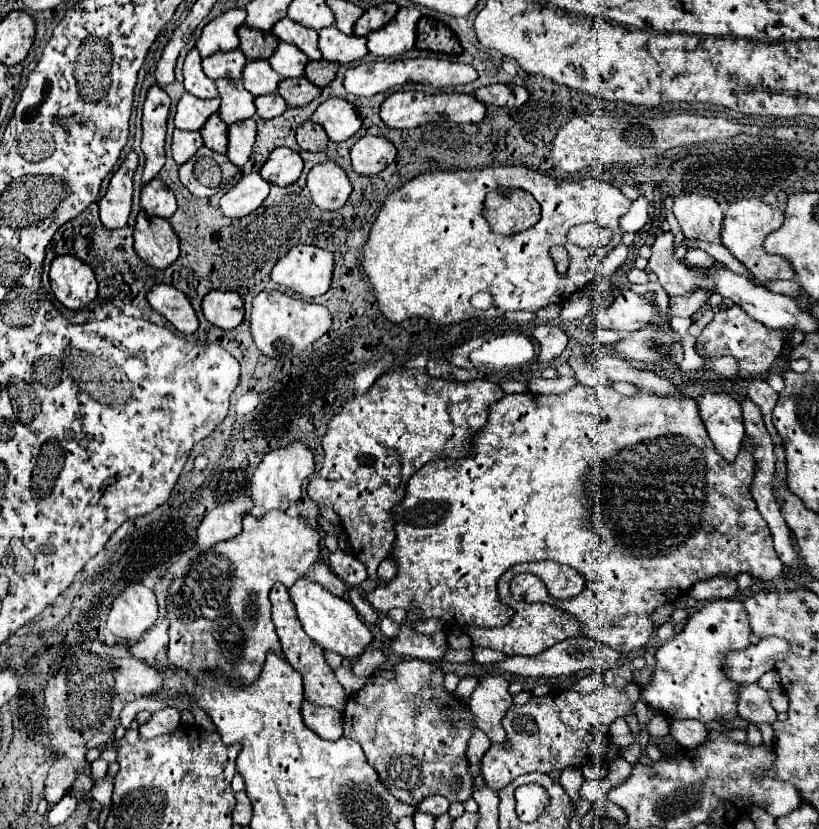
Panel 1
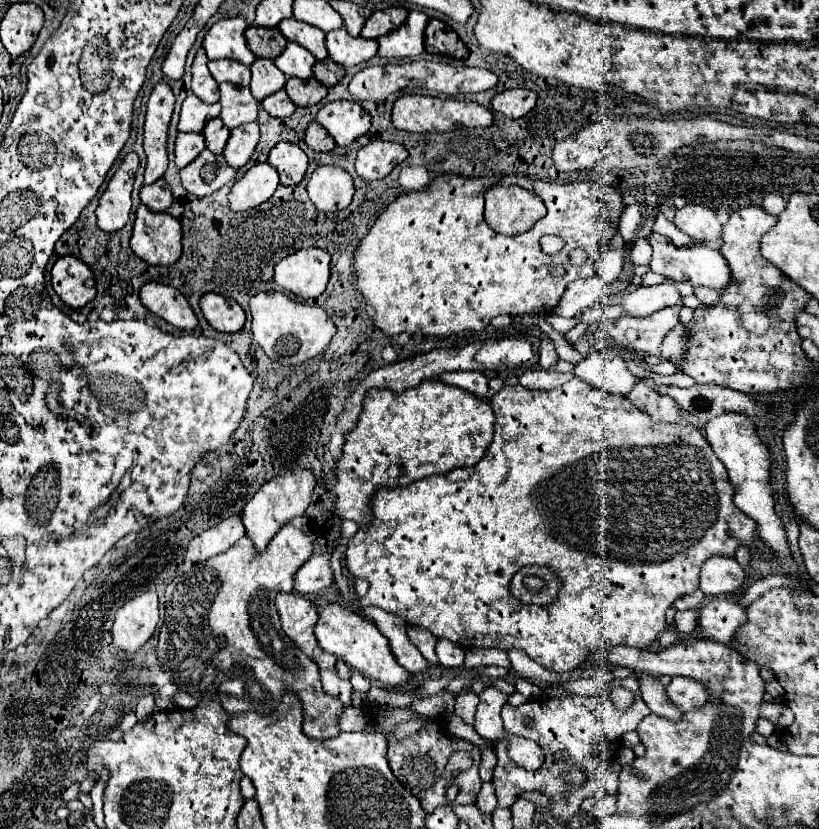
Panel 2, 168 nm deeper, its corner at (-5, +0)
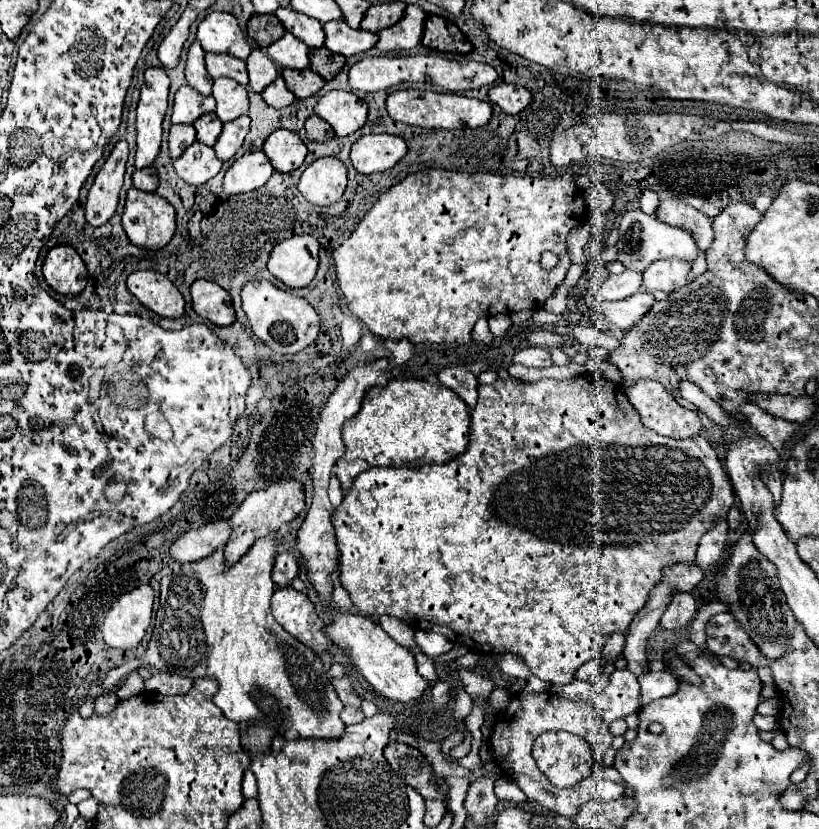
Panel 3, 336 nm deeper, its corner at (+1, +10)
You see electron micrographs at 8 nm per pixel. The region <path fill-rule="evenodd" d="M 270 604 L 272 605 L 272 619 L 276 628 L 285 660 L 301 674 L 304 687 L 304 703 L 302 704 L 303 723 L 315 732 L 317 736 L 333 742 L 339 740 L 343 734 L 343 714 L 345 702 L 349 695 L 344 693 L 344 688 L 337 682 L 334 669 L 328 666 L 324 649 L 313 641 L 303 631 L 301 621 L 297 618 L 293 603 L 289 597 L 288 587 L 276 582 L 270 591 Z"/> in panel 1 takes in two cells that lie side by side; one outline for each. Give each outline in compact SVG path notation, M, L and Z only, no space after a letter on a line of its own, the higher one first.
M276 582L270 591L270 604L272 605L272 619L276 628L285 660L301 674L304 687L304 701L320 707L331 707L338 712L345 709L345 702L349 695L344 693L344 688L337 682L334 676L334 669L328 666L324 649L317 642L313 641L303 631L301 621L297 618L293 603L289 597L288 587Z
M304 701L302 704L303 723L317 736L333 742L343 734L343 714L331 707L320 707Z

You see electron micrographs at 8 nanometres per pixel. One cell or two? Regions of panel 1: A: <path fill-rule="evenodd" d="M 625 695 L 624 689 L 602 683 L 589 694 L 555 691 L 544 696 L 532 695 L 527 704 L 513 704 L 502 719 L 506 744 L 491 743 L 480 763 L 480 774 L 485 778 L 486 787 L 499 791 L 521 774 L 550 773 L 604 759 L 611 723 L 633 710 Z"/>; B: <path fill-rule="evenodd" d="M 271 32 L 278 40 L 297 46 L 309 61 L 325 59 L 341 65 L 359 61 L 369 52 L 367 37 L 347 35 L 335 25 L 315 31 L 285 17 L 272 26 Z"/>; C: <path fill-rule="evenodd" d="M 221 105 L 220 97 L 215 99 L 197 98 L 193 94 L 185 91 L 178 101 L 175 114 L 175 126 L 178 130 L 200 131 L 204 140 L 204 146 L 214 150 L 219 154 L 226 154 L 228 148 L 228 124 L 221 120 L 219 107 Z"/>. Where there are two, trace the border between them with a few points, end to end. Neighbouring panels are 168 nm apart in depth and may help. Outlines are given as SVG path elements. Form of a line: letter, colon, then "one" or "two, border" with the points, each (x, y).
A: one
B: two, border (318, 31), (317, 47), (322, 58)
C: two, border (217, 111), (203, 124), (200, 130)

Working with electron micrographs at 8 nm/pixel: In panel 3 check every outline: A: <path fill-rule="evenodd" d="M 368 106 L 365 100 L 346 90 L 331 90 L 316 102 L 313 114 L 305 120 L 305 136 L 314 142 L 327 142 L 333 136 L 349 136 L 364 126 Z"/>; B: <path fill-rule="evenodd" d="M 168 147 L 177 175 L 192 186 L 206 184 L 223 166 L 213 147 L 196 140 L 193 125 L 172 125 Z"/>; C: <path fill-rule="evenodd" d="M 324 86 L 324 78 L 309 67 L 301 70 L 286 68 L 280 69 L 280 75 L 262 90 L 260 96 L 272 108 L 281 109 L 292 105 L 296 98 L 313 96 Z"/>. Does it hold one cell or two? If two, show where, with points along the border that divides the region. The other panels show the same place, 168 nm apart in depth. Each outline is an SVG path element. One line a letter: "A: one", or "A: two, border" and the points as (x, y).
A: two, border (313, 113), (319, 115), (332, 128), (335, 135)
B: two, border (196, 141), (190, 144), (173, 161)
C: two, border (280, 73), (283, 82), (296, 97)

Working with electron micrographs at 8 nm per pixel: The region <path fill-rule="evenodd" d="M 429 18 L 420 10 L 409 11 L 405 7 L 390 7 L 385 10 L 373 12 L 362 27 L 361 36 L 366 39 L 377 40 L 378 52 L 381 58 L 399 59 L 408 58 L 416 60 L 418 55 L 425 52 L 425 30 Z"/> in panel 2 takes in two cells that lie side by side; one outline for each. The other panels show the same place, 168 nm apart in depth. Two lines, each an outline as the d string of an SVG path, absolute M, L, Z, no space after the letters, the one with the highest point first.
M390 7L373 12L362 27L361 36L366 39L377 40L382 36L397 30L408 19L409 10L405 7Z
M409 11L408 19L397 30L377 39L377 54L384 59L416 60L419 54L425 52L425 30L428 22L429 18L424 11Z

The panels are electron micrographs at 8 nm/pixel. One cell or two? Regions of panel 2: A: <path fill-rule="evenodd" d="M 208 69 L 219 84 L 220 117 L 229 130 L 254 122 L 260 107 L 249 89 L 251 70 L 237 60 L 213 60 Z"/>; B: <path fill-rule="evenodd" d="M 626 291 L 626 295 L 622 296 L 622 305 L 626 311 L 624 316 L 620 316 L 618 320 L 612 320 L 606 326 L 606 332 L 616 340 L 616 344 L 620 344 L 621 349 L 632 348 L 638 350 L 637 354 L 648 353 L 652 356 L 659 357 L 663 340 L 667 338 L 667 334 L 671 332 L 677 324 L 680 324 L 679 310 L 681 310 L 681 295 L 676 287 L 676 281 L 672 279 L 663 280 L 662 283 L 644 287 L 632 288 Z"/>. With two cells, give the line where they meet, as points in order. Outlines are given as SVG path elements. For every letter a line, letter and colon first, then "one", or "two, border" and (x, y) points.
A: two, border (219, 84), (228, 81), (248, 87)
B: two, border (680, 301), (644, 316), (626, 313)

